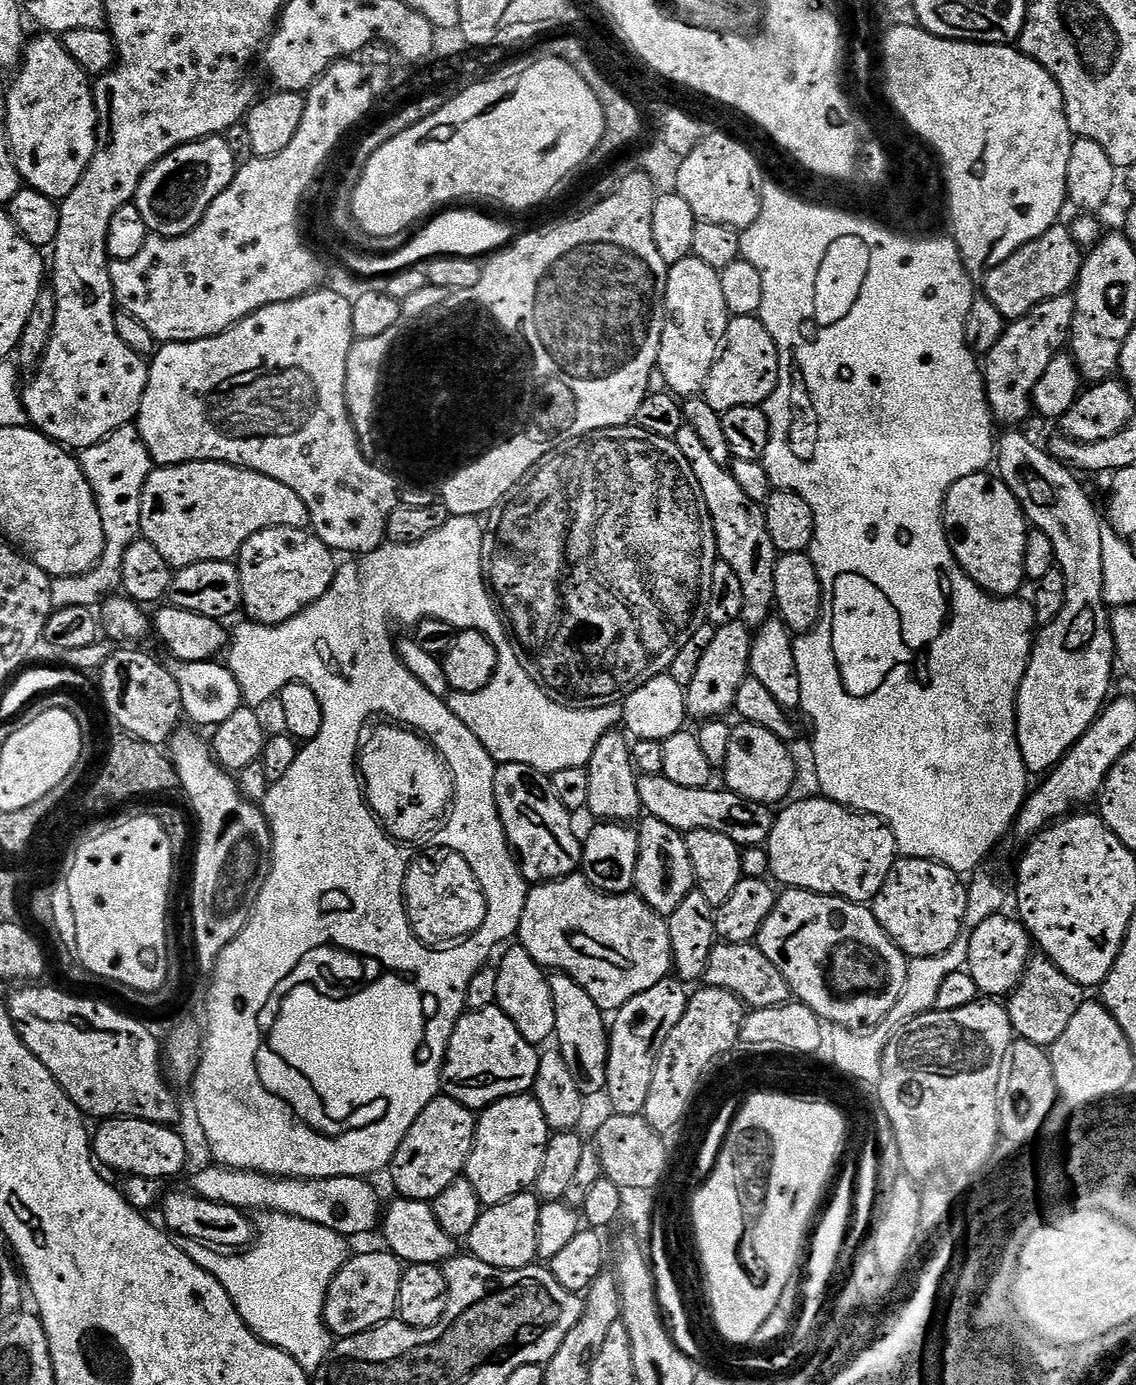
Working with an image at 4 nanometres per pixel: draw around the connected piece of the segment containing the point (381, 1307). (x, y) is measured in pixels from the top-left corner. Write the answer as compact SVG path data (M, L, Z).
M387 1250L364 1252L361 1256L353 1255L348 1259L330 1282L324 1303L324 1321L333 1337L343 1338L358 1335L360 1332L370 1331L371 1328L378 1327L378 1325L393 1319L397 1315L396 1303L398 1302L398 1290L403 1273L402 1261L394 1253Z

